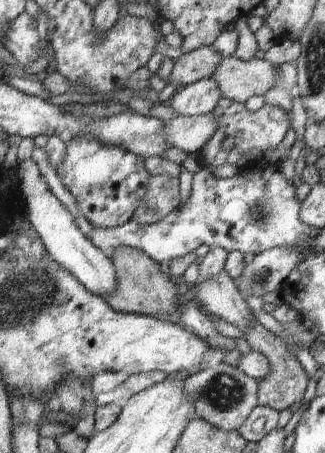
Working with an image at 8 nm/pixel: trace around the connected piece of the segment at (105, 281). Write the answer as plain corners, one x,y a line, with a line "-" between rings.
33,159
17,162
16,180
28,208
27,218
39,233
47,254
64,266
79,284
100,297
112,295
116,289
116,272
107,253
97,248
75,224
75,218
55,197

